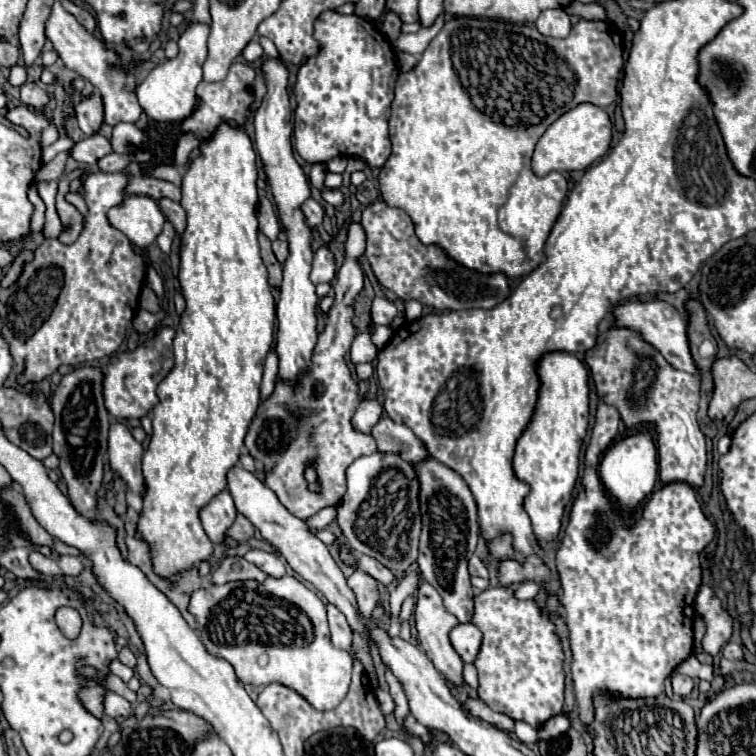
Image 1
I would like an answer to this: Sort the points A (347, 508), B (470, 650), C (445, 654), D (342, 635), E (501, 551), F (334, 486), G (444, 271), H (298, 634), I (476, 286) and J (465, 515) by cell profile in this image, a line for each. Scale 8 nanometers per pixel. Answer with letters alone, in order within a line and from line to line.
A
B
C
D
E
F
G I
H
J

